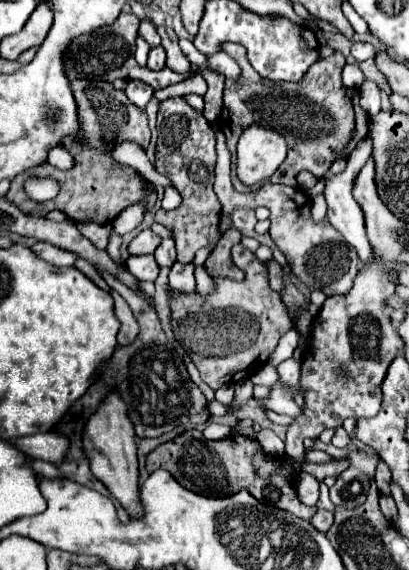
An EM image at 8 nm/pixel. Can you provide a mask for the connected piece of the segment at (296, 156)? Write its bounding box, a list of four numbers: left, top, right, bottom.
[220,43,368,192]

